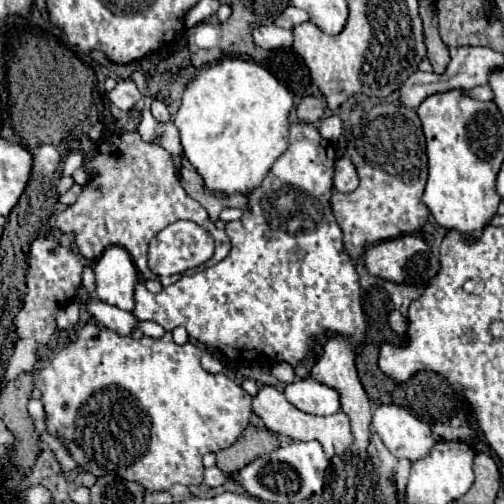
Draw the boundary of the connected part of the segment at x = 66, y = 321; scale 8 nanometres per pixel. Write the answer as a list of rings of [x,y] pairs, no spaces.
[[[70,302],[66,308],[60,310],[58,314],[58,332],[66,332],[66,330],[72,330],[76,324],[78,324],[78,312],[80,312],[80,304],[78,302]]]

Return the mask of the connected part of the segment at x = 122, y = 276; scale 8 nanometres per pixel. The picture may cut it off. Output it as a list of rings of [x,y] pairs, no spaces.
[[[108,246],[104,254],[94,262],[96,274],[96,298],[120,310],[132,312],[134,286],[138,282],[136,266],[130,254],[122,246]]]

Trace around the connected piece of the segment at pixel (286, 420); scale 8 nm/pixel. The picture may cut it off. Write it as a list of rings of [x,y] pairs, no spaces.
[[[264,386],[260,388],[258,396],[252,400],[252,408],[254,412],[262,418],[262,422],[266,424],[268,430],[276,432],[276,434],[284,434],[290,436],[292,440],[318,440],[324,446],[324,452],[328,458],[340,456],[342,452],[350,450],[352,446],[352,432],[350,432],[350,420],[344,412],[336,412],[330,416],[314,416],[314,414],[306,414],[298,408],[294,408],[282,390],[278,390],[276,386]]]

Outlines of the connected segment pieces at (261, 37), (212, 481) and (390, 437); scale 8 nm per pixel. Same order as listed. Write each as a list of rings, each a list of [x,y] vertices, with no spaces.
[[[274,24],[260,26],[254,30],[254,42],[256,46],[264,50],[278,50],[278,48],[290,48],[292,46],[292,32],[278,28]]]
[[[212,466],[212,468],[206,468],[204,470],[204,484],[206,486],[222,486],[228,478],[232,478],[232,476],[228,476],[228,474],[224,474],[220,468],[216,468],[216,466]]]
[[[380,404],[376,410],[374,410],[374,416],[372,416],[372,430],[382,438],[384,446],[396,456],[396,458],[408,458],[412,462],[424,458],[432,444],[436,442],[434,436],[432,436],[432,430],[426,422],[418,420],[408,408],[404,406],[398,406],[398,404]]]

